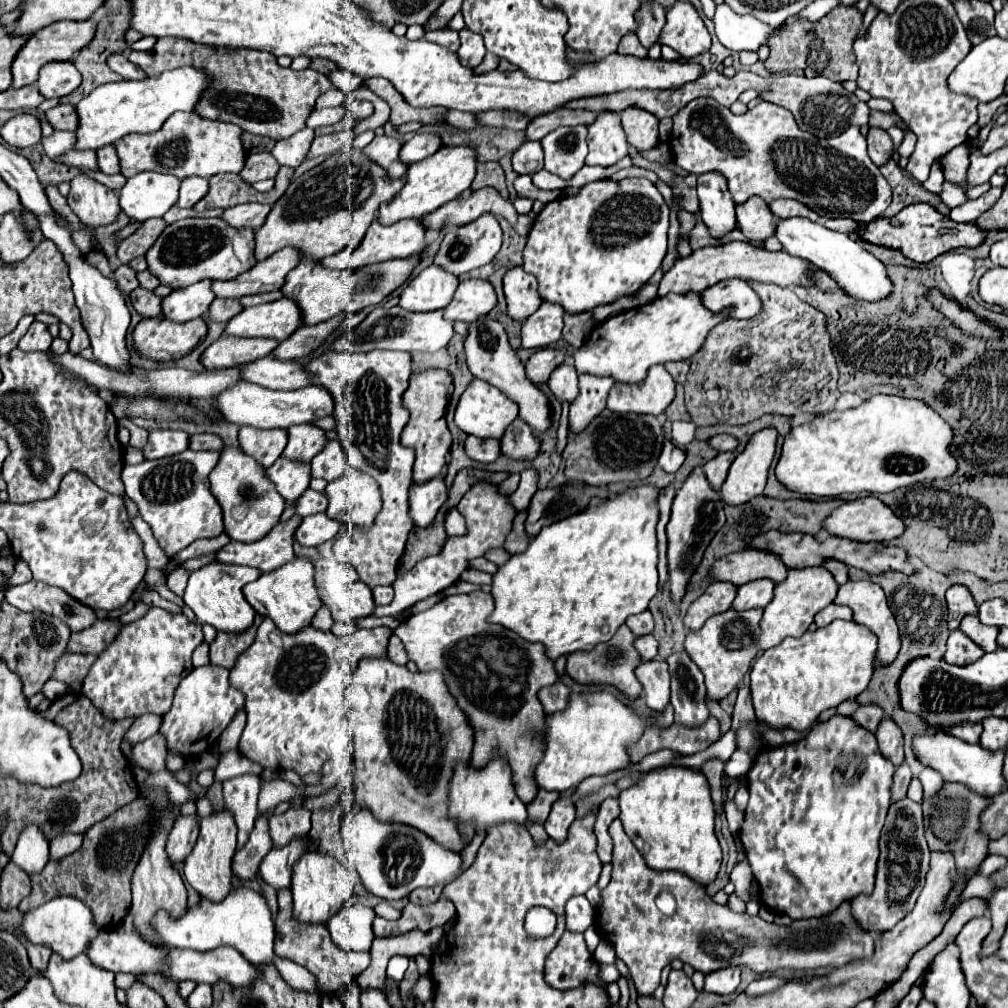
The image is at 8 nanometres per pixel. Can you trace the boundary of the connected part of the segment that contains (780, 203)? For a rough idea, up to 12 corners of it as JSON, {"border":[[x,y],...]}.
{"border":[[775,200],[769,206],[777,218],[801,216],[817,222],[819,214],[795,200]]}

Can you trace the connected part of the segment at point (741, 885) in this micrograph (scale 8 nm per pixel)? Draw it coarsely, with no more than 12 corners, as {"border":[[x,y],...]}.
{"border":[[747,860],[738,863],[729,878],[735,894],[745,902],[749,894],[753,876]]}

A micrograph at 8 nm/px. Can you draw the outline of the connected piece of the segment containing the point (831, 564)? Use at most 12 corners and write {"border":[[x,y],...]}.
{"border":[[825,560],[823,568],[837,584],[847,582],[847,566],[839,560]]}

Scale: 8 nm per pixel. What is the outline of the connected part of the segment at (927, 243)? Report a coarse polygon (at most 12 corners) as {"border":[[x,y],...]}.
{"border":[[929,204],[859,224],[865,242],[917,264],[973,248],[987,232],[955,224]]}

